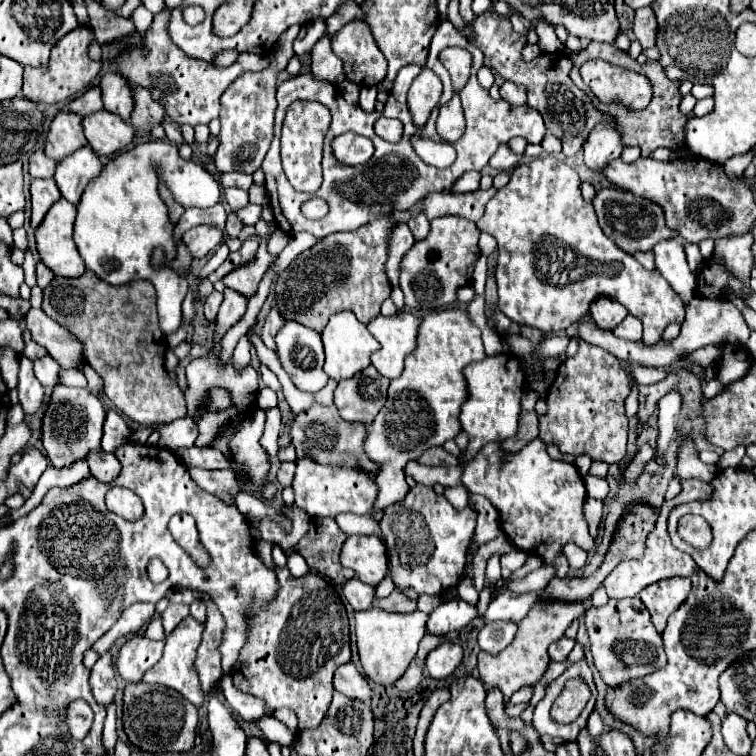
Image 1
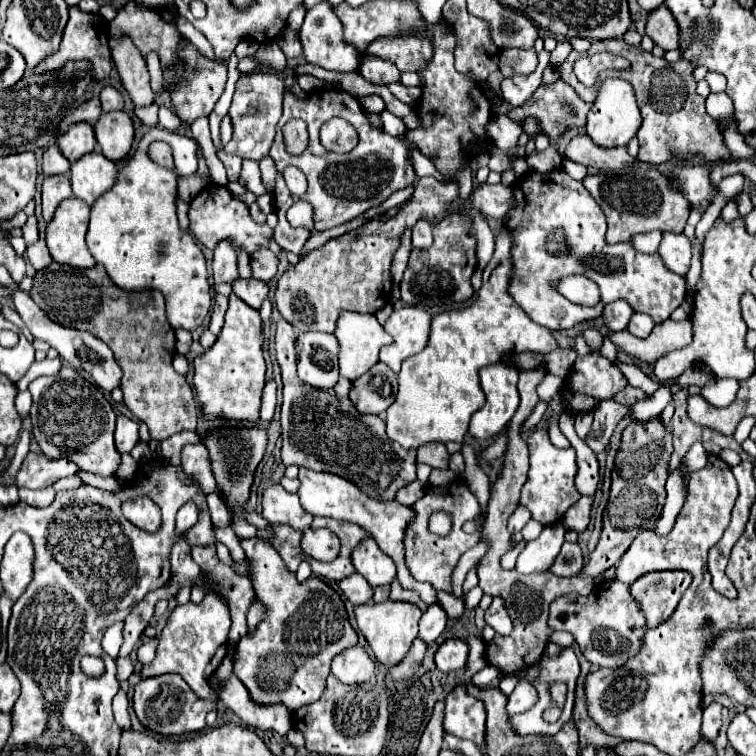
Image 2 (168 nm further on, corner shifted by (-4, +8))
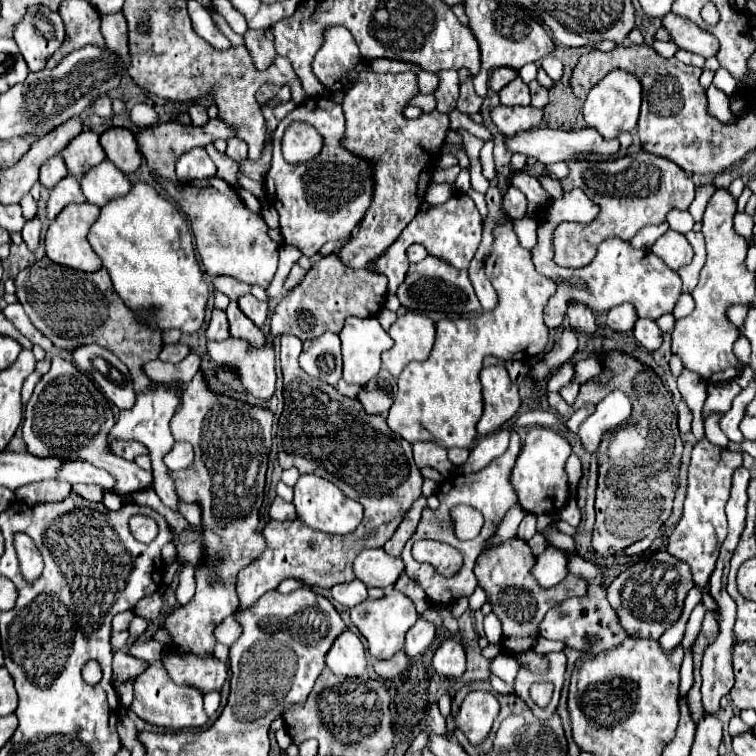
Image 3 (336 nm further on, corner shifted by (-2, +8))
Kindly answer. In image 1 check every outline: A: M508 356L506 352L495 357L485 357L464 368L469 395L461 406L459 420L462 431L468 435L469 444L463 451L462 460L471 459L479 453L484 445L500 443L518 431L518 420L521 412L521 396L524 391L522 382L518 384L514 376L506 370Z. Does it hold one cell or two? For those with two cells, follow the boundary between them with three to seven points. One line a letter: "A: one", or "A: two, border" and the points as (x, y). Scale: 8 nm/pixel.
A: one

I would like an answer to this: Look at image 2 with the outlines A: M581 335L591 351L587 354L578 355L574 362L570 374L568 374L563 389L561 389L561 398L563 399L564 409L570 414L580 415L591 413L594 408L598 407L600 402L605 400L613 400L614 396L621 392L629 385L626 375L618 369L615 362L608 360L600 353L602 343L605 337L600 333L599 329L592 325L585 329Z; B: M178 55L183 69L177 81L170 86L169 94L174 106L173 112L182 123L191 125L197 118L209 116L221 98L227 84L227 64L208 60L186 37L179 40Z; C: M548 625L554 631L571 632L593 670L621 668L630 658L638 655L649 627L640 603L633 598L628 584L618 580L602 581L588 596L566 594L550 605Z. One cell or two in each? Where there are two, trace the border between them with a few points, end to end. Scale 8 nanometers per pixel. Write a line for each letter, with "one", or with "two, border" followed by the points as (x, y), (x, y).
A: one
B: one
C: one

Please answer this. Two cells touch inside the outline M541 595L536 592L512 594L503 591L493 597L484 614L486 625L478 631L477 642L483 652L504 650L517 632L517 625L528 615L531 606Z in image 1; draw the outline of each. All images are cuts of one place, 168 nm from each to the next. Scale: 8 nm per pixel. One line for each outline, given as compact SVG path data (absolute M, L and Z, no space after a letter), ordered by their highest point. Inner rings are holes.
M503 591L500 595L493 597L490 605L484 614L484 622L513 622L519 624L521 620L528 615L531 606L541 595L536 592L521 594L512 594L509 591Z
M490 622L477 634L479 648L483 652L495 653L504 650L517 632L517 624L513 622Z

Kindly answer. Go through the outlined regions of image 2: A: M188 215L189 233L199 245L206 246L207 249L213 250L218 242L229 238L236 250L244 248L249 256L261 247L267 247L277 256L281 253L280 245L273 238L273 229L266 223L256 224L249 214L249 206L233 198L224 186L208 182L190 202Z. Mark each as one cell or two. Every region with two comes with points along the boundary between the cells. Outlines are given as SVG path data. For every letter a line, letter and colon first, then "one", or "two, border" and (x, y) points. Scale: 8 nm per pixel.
A: one

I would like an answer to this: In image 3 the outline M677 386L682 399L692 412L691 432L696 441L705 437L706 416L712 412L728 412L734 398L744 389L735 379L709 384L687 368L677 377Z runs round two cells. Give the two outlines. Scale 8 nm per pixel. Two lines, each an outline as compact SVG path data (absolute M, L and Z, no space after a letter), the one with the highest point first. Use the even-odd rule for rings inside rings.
M684 368L677 377L677 386L682 399L692 412L691 432L695 436L696 441L698 441L705 437L703 407L707 398L707 381L701 379L696 373Z
M735 379L728 382L718 382L718 384L707 383L707 398L704 402L703 417L706 418L712 412L728 412L732 401L742 389L744 386L739 385Z

